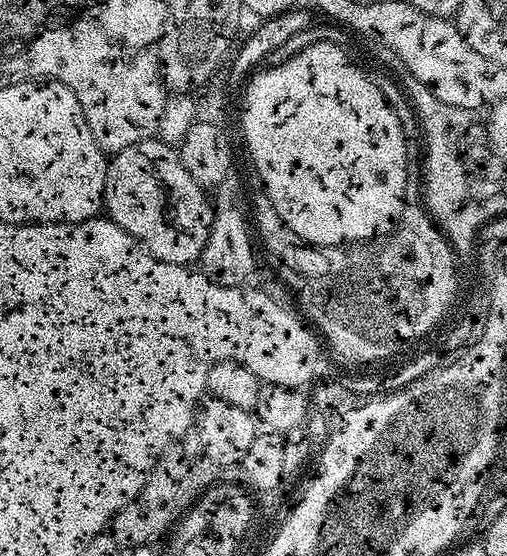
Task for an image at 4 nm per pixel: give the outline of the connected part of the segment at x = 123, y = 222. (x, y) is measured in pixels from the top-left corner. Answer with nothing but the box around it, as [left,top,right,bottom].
[103,139,215,266]

